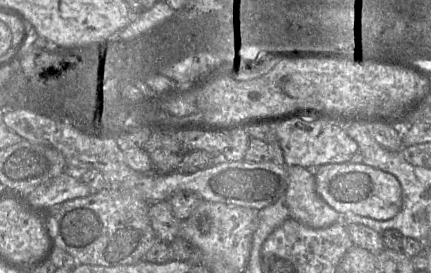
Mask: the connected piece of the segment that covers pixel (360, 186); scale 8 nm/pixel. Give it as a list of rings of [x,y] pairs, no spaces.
[[[328,164],[314,170],[318,195],[341,215],[351,212],[378,221],[395,217],[402,205],[402,189],[397,178],[363,164]]]

